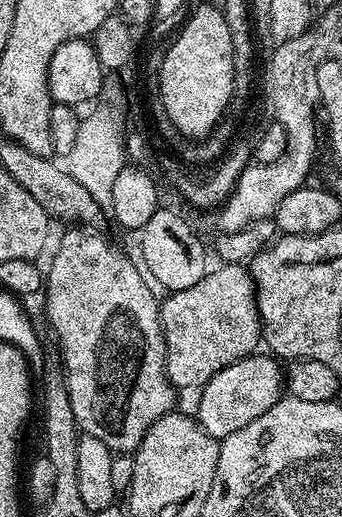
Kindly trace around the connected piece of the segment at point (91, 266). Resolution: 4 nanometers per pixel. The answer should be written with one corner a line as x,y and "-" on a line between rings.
68,228
64,235
60,238
60,243
56,246
56,255
52,258
52,263
49,264
48,270
46,266
46,289
43,291
42,299
44,298
44,314
48,317
48,322
52,325
52,330
56,333
56,342
60,345
60,351
58,351
59,357
62,359
62,369
64,371
64,387
68,389
68,396
70,398
70,408
74,410
74,420
76,421
77,427
83,433
89,434
90,436
98,436
98,440
102,440
102,444
106,444
113,450
113,452
119,452
122,454
132,454
144,443
144,437
146,432
154,424
154,420
161,418
163,414
169,413
173,409
172,401
175,400
177,391
174,389
171,382
168,380
168,373
164,371
164,333
162,332
162,324
160,323
160,302
150,292
150,288
146,288
146,283
143,282
142,276
138,272
138,268
134,268
134,264
129,260
127,254
124,253
123,249
111,246
102,235
96,234
100,232
93,232
88,228

